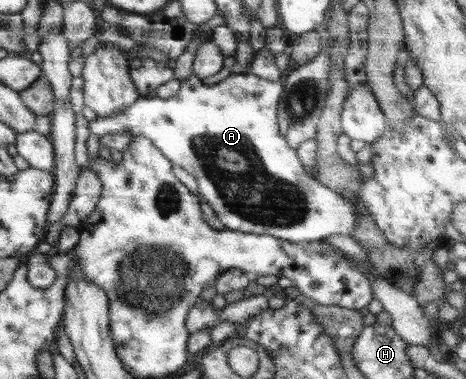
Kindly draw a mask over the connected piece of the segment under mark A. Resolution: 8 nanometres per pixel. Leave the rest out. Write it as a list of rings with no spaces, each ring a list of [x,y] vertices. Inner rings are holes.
[[[240,71],[233,73],[227,79],[215,83],[215,85],[204,85],[201,79],[197,78],[194,74],[189,75],[186,79],[180,81],[180,88],[177,94],[173,97],[163,99],[155,95],[139,98],[133,104],[127,107],[126,111],[119,110],[111,116],[97,116],[96,119],[89,123],[89,133],[95,136],[103,136],[107,133],[121,134],[127,132],[128,135],[132,134],[134,137],[141,136],[149,139],[161,154],[165,155],[172,164],[179,165],[185,169],[197,180],[199,186],[199,195],[201,199],[205,199],[211,206],[211,209],[216,213],[217,217],[223,223],[227,230],[237,230],[241,232],[249,232],[255,234],[272,235],[279,239],[286,239],[288,242],[314,242],[315,240],[325,240],[333,234],[351,235],[351,230],[355,230],[357,226],[357,213],[355,206],[351,203],[351,199],[331,191],[329,187],[325,187],[323,183],[313,176],[309,176],[305,171],[301,161],[299,161],[296,151],[287,146],[285,139],[280,135],[279,125],[277,125],[277,104],[283,95],[282,81],[268,81],[251,74],[249,71]]]

